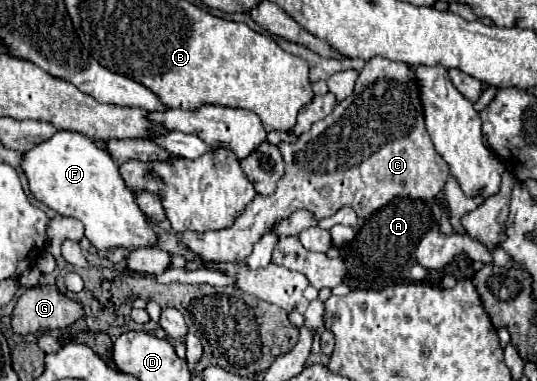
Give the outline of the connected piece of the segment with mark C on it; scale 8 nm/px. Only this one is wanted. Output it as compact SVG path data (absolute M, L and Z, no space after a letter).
M376 56L366 62L356 80L354 92L346 100L338 102L330 116L316 122L306 134L298 138L298 142L282 142L278 146L286 160L286 174L280 178L274 194L258 194L230 228L210 232L184 232L180 234L180 240L204 260L240 262L252 252L252 246L260 240L260 236L272 230L272 224L276 220L288 218L294 210L300 208L310 210L316 218L328 218L342 206L352 206L360 218L368 218L372 212L386 206L386 202L390 202L392 198L434 200L442 192L442 186L448 182L450 172L444 158L434 150L432 142L426 142L426 138L424 110L418 80L414 78L412 68L404 62L392 62Z

